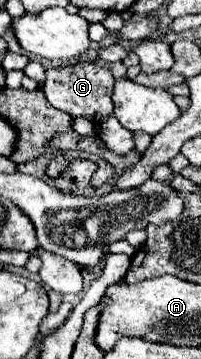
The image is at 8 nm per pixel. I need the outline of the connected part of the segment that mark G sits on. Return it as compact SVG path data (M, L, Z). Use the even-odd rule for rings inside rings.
M81 61L73 67L47 69L47 83L43 87L43 93L53 107L69 113L71 117L85 117L91 123L101 123L113 115L113 101L111 101L113 85L115 77L111 75L109 69L89 61Z

